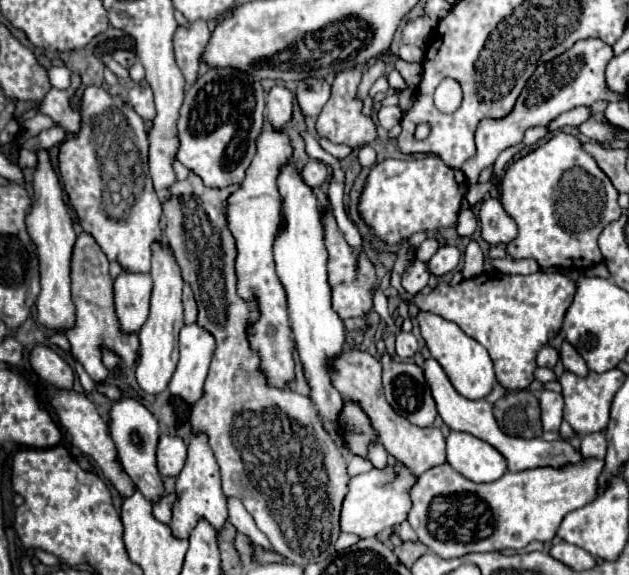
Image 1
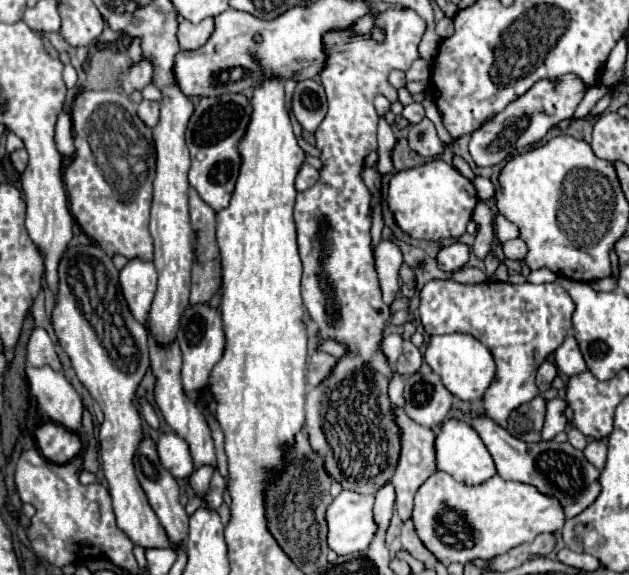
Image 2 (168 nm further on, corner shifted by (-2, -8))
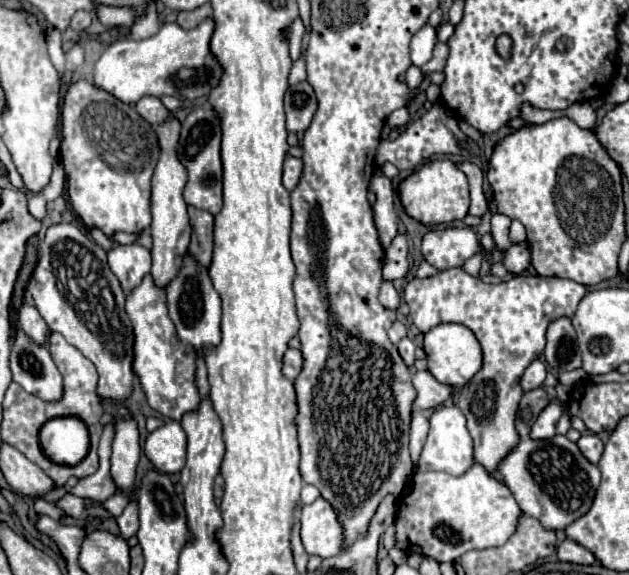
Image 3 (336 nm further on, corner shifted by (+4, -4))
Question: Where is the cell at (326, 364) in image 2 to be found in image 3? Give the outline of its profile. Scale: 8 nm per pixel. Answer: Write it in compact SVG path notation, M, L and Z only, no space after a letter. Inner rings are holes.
M287 350L283 356L283 376L293 380L301 372L301 366L303 366L301 352L299 350Z

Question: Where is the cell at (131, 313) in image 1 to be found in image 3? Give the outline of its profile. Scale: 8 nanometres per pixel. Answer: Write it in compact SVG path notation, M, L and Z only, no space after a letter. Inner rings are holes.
M141 244L113 246L107 256L109 268L119 278L125 292L131 292L151 270L151 252Z

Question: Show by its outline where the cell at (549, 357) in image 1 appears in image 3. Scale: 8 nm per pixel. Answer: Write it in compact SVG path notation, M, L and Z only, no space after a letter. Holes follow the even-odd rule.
M533 360L529 364L529 368L521 376L521 388L523 390L535 390L535 388L539 388L543 384L543 380L545 380L545 374L547 374L545 364L541 360Z

